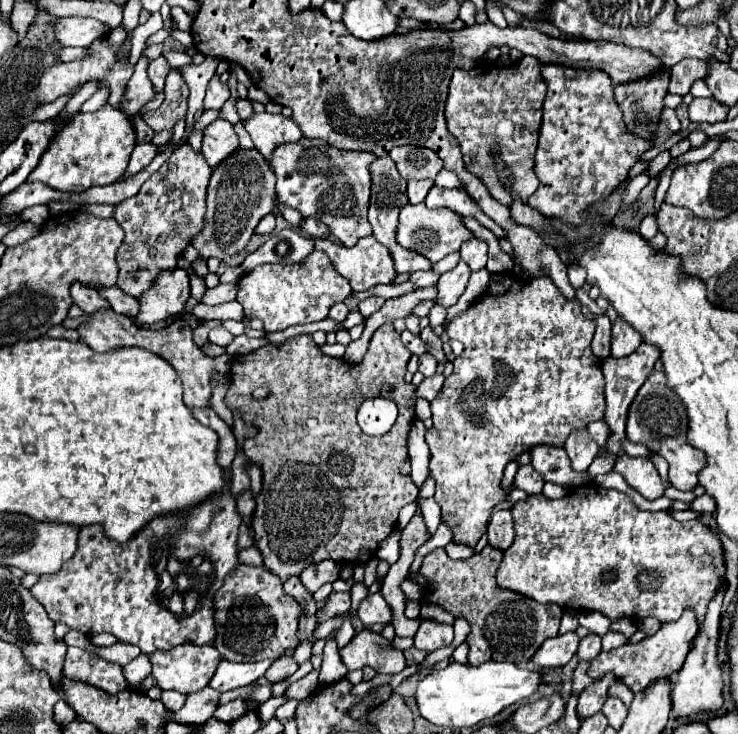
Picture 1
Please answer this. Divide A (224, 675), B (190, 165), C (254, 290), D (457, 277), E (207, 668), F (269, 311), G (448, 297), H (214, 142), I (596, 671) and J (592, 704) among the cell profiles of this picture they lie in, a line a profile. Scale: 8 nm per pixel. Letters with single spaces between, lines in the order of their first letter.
A
B
C F
D G
E
H
I
J

